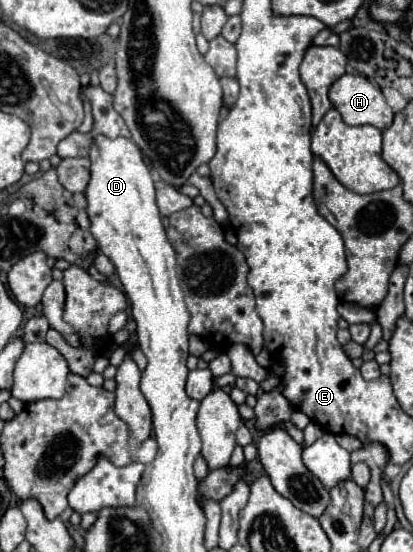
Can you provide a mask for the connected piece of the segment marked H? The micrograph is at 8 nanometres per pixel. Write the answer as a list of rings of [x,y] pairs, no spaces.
[[[345,74],[339,80],[335,80],[329,88],[329,100],[331,104],[339,110],[339,114],[343,116],[345,124],[349,126],[361,126],[361,124],[371,124],[379,130],[389,128],[389,124],[393,122],[393,110],[391,106],[385,102],[385,96],[381,92],[381,88],[373,86],[365,76],[361,74]]]

